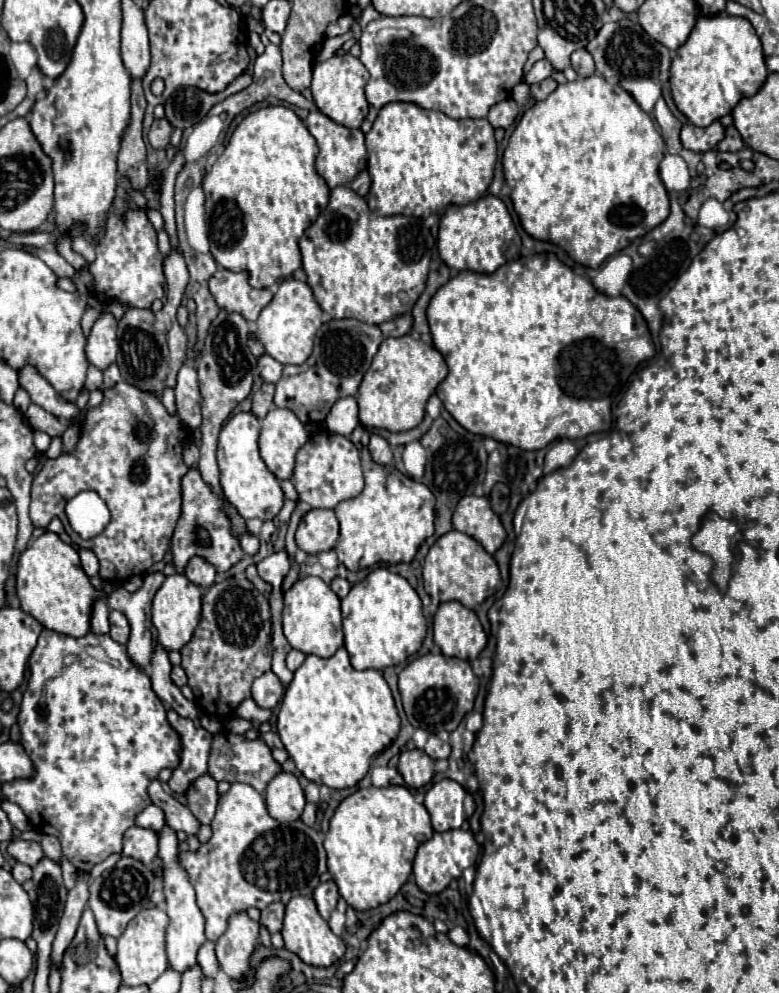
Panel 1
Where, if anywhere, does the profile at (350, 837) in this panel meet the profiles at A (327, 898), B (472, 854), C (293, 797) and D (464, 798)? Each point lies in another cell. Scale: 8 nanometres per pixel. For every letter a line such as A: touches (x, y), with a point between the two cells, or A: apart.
A: touches (337, 887)
B: touches (416, 851)
C: apart
D: touches (429, 816)

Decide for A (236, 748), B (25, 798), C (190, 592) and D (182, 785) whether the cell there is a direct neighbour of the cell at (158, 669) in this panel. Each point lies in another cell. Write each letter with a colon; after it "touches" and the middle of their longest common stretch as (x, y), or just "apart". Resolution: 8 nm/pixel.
A: apart
B: touches (155, 692)
C: touches (161, 647)
D: touches (180, 715)

